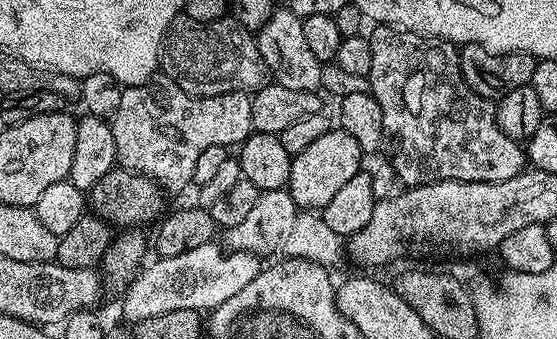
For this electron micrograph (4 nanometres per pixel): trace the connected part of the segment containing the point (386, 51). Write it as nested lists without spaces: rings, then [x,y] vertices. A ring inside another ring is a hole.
[[[385,25],[373,29],[375,31],[368,35],[372,49],[372,69],[368,76],[370,94],[380,101],[388,151],[390,147],[394,154],[394,171],[402,185],[412,188],[445,179],[503,183],[527,170],[523,144],[500,129],[495,104],[480,97],[480,93],[473,91],[464,81],[458,64],[459,48],[455,44]]]

